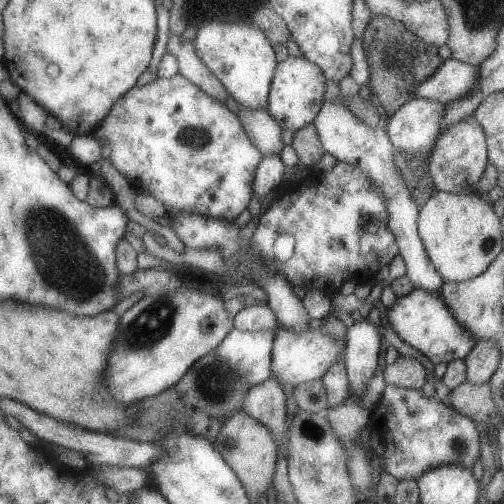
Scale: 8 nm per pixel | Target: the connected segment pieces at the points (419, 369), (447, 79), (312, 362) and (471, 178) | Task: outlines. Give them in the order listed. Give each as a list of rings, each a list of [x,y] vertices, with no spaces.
[[[399,356],[393,364],[385,366],[385,382],[403,389],[421,390],[427,382],[426,371],[426,368],[419,360]]]
[[[446,59],[434,74],[411,88],[411,95],[414,99],[426,99],[445,105],[465,97],[478,81],[477,67],[456,59]]]
[[[321,328],[308,329],[306,332],[297,333],[286,329],[276,329],[272,357],[272,374],[277,381],[284,385],[298,386],[302,382],[312,382],[322,378],[324,373],[344,353],[345,342],[324,333]]]
[[[475,115],[468,117],[465,121],[450,125],[443,133],[440,133],[432,150],[429,176],[435,191],[456,194],[478,192],[475,189],[476,184],[480,182],[488,166],[489,156],[484,129],[476,120]]]

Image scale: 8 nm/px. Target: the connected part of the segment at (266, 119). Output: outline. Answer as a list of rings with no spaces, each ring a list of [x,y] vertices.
[[[240,108],[239,119],[251,143],[264,157],[280,155],[285,145],[282,143],[283,128],[266,109],[251,111]]]

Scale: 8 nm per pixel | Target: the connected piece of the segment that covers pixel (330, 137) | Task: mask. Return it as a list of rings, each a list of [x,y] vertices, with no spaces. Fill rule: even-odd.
[[[325,100],[313,125],[316,127],[325,152],[333,154],[338,161],[361,168],[361,171],[369,176],[375,187],[383,192],[389,229],[394,233],[399,255],[404,259],[408,278],[412,281],[414,288],[440,293],[445,280],[428,258],[428,253],[420,238],[419,206],[406,186],[403,176],[400,176],[398,172],[393,157],[396,151],[395,146],[391,143],[388,133],[380,126],[377,128],[368,126],[341,101]]]

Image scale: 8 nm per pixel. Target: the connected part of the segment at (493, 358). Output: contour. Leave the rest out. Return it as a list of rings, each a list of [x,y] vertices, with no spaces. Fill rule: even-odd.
[[[493,340],[480,341],[465,356],[467,380],[475,385],[488,383],[500,362],[500,349]]]

